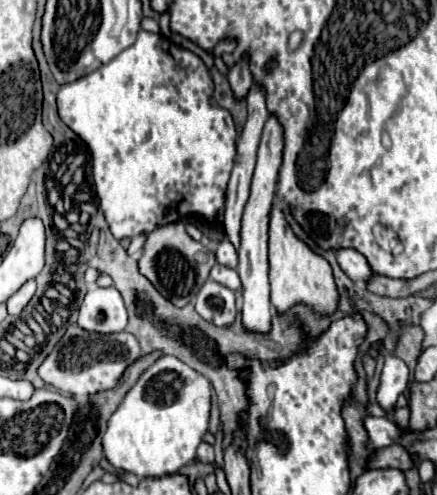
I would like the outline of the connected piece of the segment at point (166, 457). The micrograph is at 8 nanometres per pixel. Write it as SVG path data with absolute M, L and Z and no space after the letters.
M162 355L126 393L108 421L102 449L108 463L138 477L162 477L180 471L196 457L196 449L210 423L210 381L182 363Z

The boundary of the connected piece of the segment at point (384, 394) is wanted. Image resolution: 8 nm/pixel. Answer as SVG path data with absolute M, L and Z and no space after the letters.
M388 355L384 363L384 371L380 375L380 387L378 387L378 403L386 409L392 411L396 405L398 395L406 389L408 385L408 367L402 359Z

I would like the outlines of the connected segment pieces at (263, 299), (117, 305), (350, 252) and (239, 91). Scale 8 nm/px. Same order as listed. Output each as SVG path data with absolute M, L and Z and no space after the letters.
M270 115L260 147L258 147L258 161L252 177L252 187L250 187L250 199L244 209L244 221L242 221L242 247L238 251L240 263L236 267L240 279L242 279L242 321L244 327L250 331L260 331L266 333L270 329L270 287L268 287L268 213L272 207L272 199L276 193L276 183L278 183L278 171L282 165L282 149L284 149L284 129L278 121L276 115Z
M92 285L80 305L78 325L86 331L96 333L118 333L124 331L128 313L120 291L112 287Z
M336 249L336 259L340 269L352 279L352 281L368 281L372 275L370 265L366 263L366 257L360 255L356 249Z
M246 51L242 57L240 57L240 61L236 61L236 65L230 69L230 73L228 73L228 81L230 81L230 85L232 85L232 91L234 91L234 95L240 99L240 97L246 97L248 95L248 89L250 89L250 85L252 85L252 73L250 73L250 67L248 67L248 63L250 63L250 53Z

